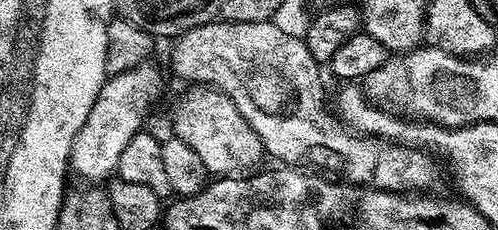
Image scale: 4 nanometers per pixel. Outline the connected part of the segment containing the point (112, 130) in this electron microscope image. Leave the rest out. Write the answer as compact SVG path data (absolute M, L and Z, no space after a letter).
M140 67L116 77L108 76L104 81L93 111L89 111L89 119L85 119L81 131L77 131L71 148L70 172L74 176L76 173L83 183L106 182L118 170L121 151L125 151L129 139L144 128L143 115L163 85L158 71L151 68Z

